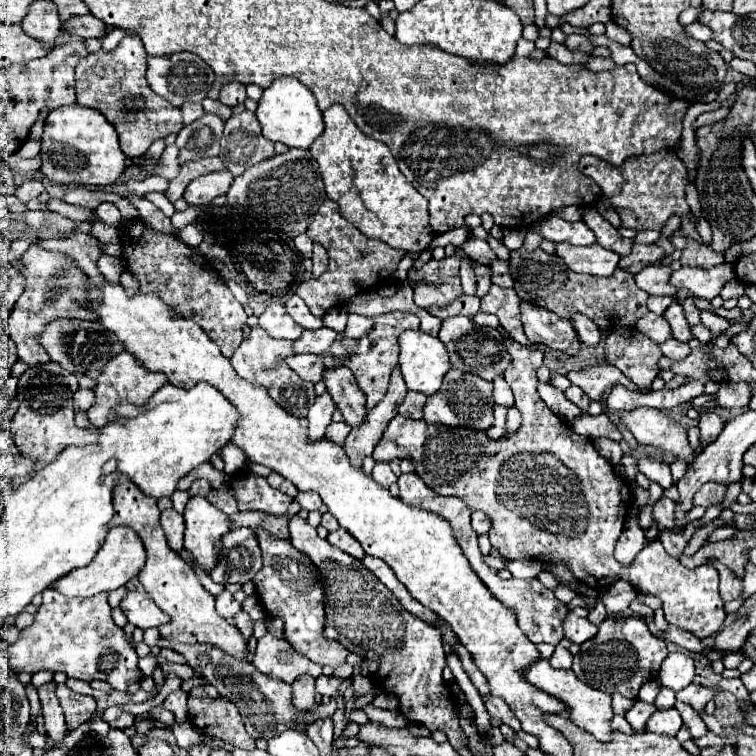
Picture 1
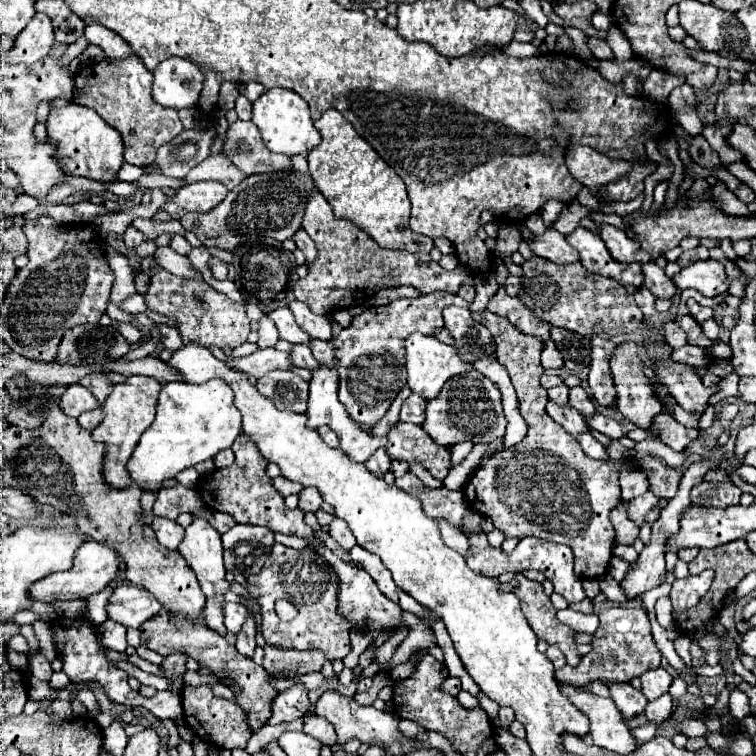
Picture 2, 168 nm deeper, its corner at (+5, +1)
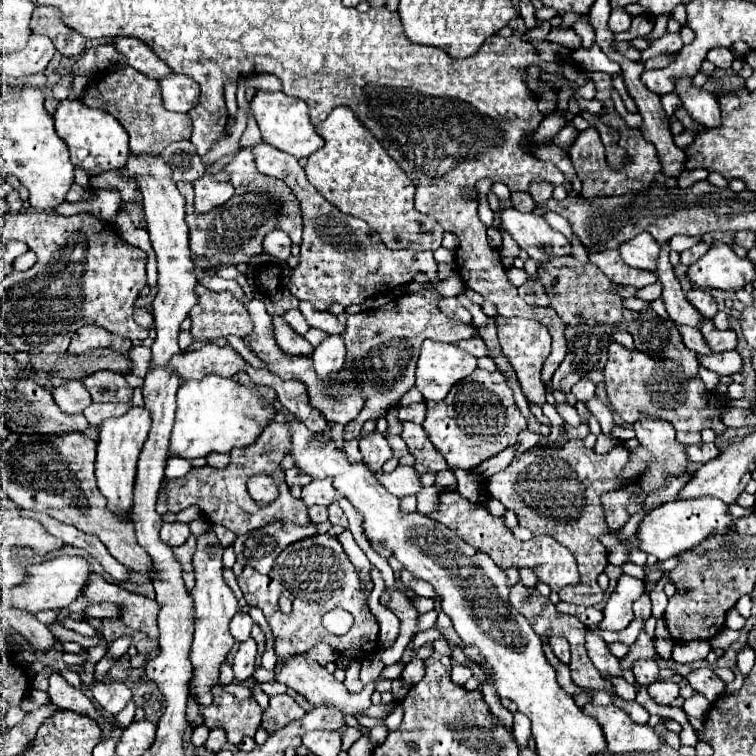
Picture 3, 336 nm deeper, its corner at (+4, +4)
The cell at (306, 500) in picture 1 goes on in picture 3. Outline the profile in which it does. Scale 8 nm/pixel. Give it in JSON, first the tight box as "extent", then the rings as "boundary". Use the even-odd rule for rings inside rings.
{"extent":[302,479,344,507],"boundary":[[[322,479],[322,481],[312,481],[310,485],[302,487],[302,501],[312,507],[312,505],[332,505],[334,501],[342,499],[344,495],[338,493],[332,485],[332,479]]]}

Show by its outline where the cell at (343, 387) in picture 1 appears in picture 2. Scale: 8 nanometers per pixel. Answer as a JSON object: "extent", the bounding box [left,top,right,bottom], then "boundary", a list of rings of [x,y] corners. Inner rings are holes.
{"extent":[291,346,319,372],"boundary":[[[293,346],[291,350],[291,360],[299,368],[307,368],[309,372],[315,372],[319,368],[319,362],[313,358],[311,350],[307,346]]]}

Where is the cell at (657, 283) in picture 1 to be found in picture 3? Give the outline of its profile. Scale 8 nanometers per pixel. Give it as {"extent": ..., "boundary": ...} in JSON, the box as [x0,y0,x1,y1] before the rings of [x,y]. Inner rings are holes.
{"extent":[658,245,704,329],"boundary":[[[662,245],[660,251],[660,259],[658,259],[658,279],[664,285],[662,291],[662,299],[666,303],[666,311],[670,315],[670,319],[676,325],[688,325],[688,327],[696,327],[700,329],[700,323],[704,321],[704,317],[700,315],[700,311],[686,299],[678,277],[674,275],[674,267],[668,259],[670,253],[670,245]]]}

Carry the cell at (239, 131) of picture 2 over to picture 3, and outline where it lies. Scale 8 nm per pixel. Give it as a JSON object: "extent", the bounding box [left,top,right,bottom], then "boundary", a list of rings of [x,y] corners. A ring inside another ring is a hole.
{"extent":[252,143,438,311],"boundary":[[[260,143],[256,147],[252,147],[254,155],[256,155],[256,167],[260,173],[268,175],[268,177],[276,177],[282,179],[292,193],[296,195],[296,199],[300,201],[302,207],[302,217],[304,217],[304,237],[300,243],[300,255],[298,255],[298,267],[292,269],[292,277],[288,281],[288,291],[298,297],[300,301],[310,301],[316,305],[316,309],[326,311],[332,303],[340,303],[342,307],[348,305],[360,305],[364,303],[368,297],[373,297],[378,293],[391,292],[398,285],[408,285],[414,277],[414,273],[426,273],[428,279],[432,283],[438,281],[436,277],[436,261],[432,257],[432,251],[392,251],[388,249],[382,241],[380,235],[376,231],[372,231],[368,227],[366,221],[360,221],[352,215],[342,213],[340,209],[336,209],[332,203],[328,203],[306,179],[304,169],[298,165],[296,157],[290,157],[266,143]]]}

